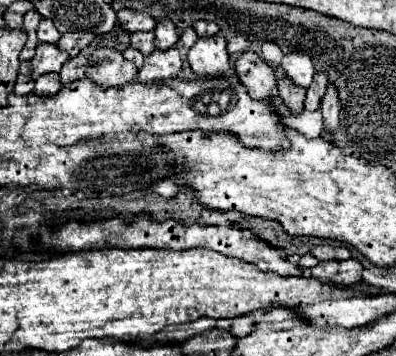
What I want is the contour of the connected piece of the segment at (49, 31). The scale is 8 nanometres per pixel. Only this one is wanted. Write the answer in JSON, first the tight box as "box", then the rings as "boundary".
{"box":[38,19,60,43],"boundary":[[[42,19],[40,27],[38,27],[38,41],[40,43],[56,43],[58,39],[60,39],[60,33],[54,27],[54,23],[50,23],[50,19]]]}

